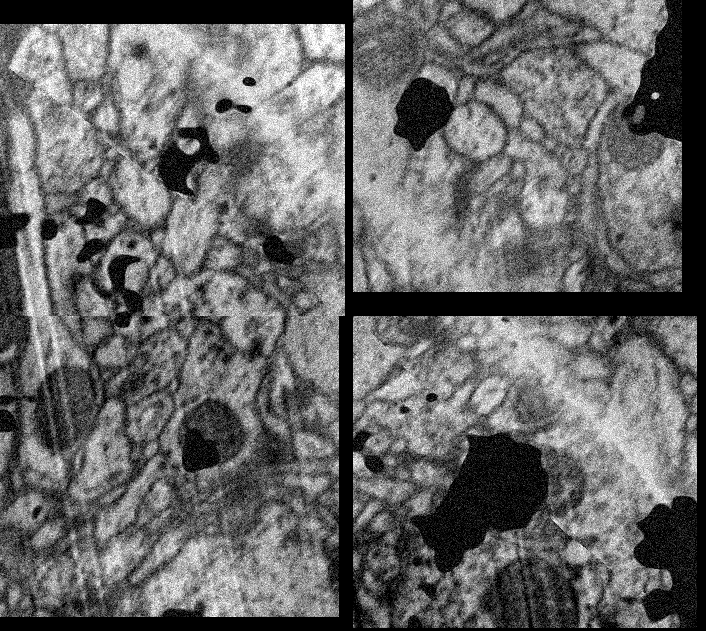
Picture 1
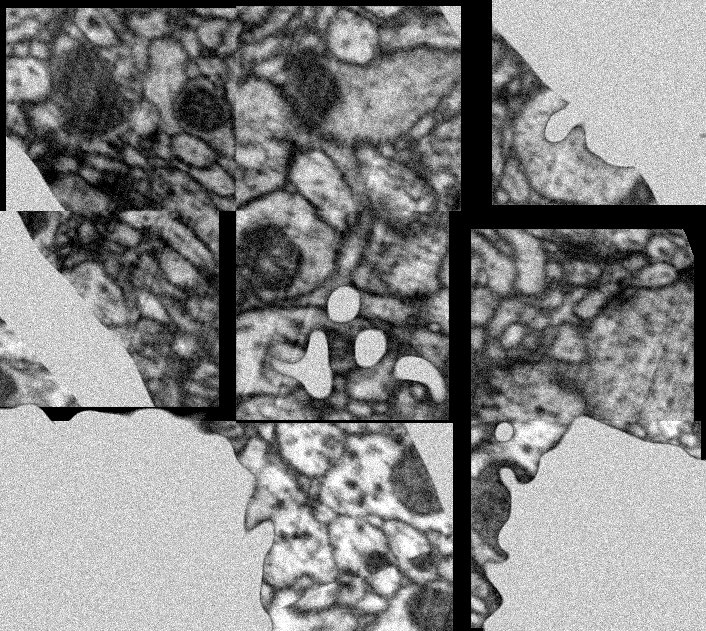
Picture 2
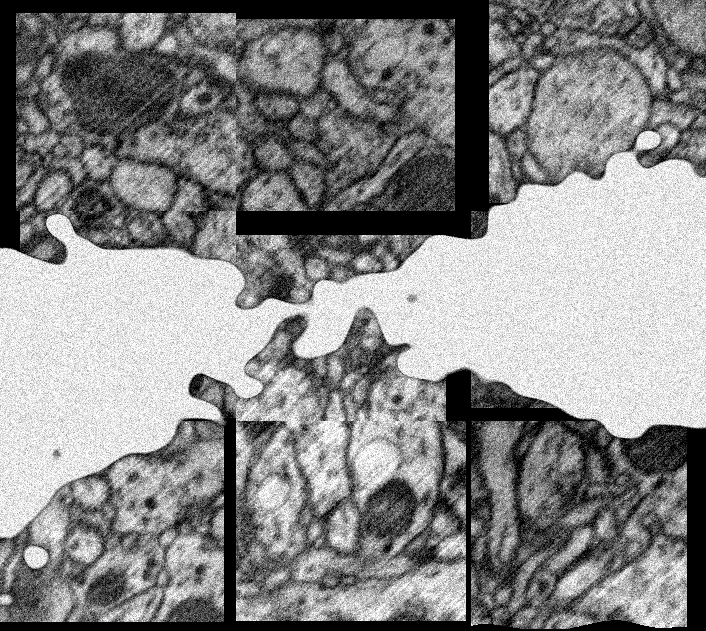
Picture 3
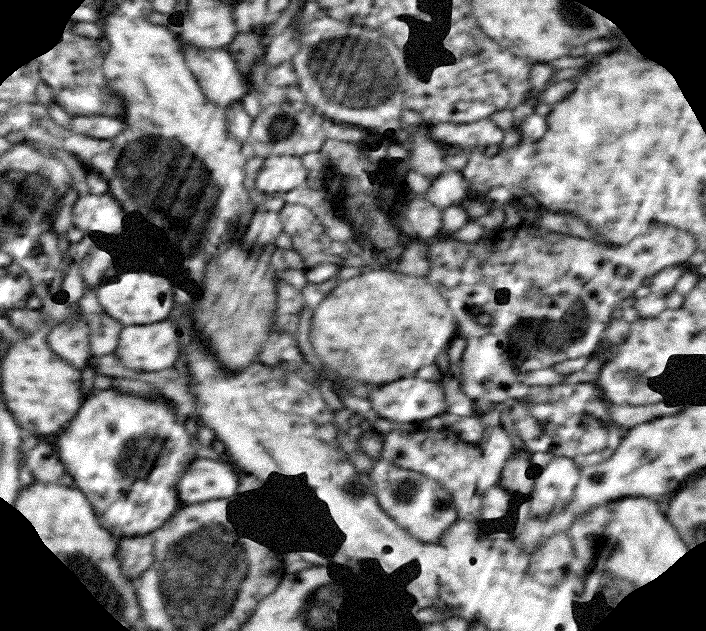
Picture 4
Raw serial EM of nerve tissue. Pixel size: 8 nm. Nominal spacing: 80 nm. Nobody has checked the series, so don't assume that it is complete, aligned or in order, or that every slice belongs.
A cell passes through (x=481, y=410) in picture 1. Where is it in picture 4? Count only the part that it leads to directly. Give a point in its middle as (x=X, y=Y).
(x=279, y=173)

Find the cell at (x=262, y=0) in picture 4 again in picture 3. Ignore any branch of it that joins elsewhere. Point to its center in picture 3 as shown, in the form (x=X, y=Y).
(x=181, y=228)

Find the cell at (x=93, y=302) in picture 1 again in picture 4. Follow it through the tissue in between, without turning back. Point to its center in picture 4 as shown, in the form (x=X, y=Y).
(x=517, y=476)

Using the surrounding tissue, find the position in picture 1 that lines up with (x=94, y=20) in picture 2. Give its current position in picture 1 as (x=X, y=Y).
(x=600, y=266)

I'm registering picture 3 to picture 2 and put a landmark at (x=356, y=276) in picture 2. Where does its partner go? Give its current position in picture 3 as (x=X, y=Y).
(x=456, y=537)

